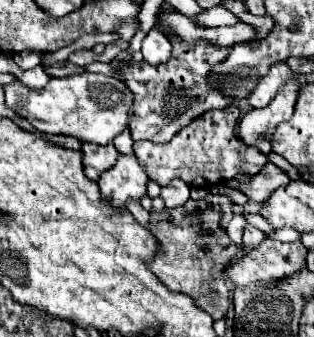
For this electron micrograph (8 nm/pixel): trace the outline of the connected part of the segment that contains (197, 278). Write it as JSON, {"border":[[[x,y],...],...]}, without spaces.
{"border":[[[206,195],[200,201],[186,201],[182,207],[164,209],[162,213],[150,211],[150,233],[156,237],[158,251],[148,263],[150,271],[172,291],[186,293],[194,299],[196,307],[206,311],[212,319],[222,319],[228,311],[228,285],[224,281],[224,267],[234,261],[238,249],[228,239],[220,225],[232,219],[232,199],[226,195]]]}

